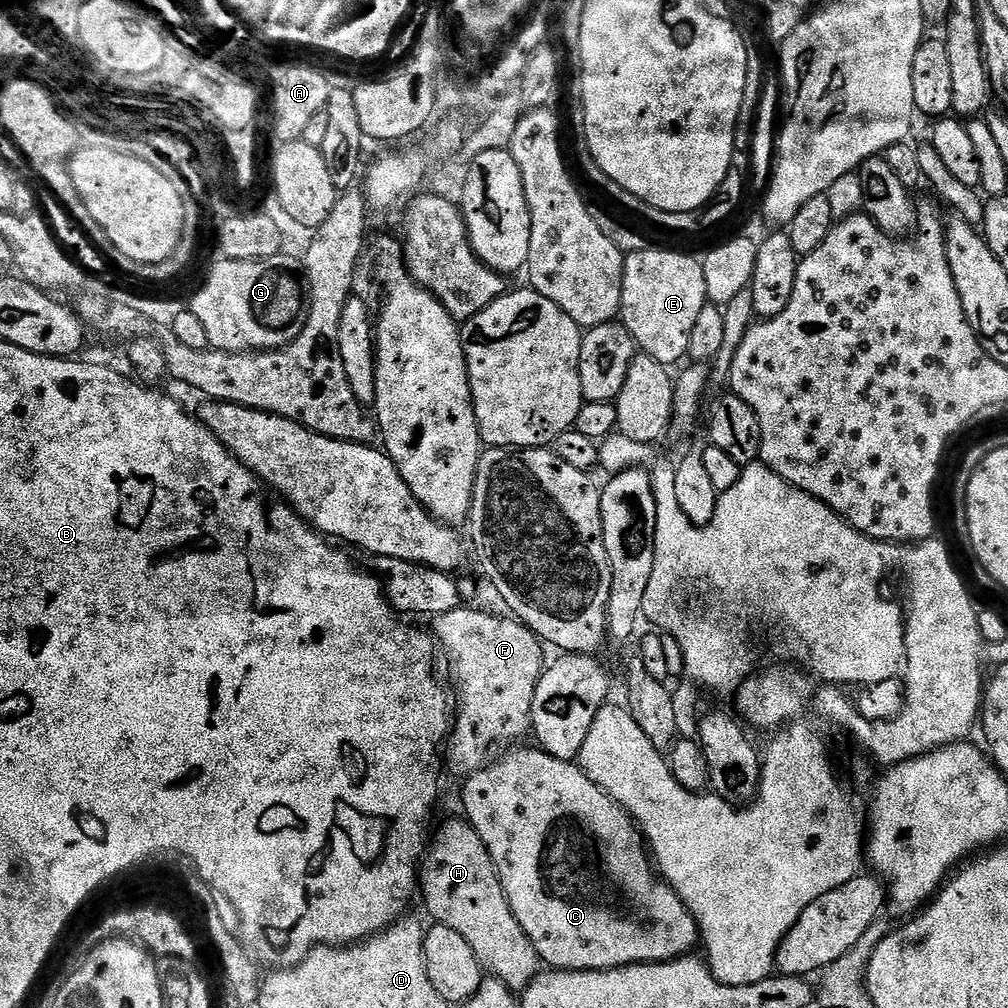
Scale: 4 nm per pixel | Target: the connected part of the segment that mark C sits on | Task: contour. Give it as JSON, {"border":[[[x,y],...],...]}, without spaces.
{"border":[[[516,746],[511,750],[505,751],[503,754],[496,757],[492,763],[487,764],[481,772],[475,772],[474,775],[467,777],[463,781],[464,784],[464,812],[469,824],[472,825],[473,830],[478,834],[478,838],[482,838],[482,842],[486,846],[486,850],[490,850],[490,858],[494,862],[496,872],[500,875],[502,882],[502,890],[506,894],[506,898],[510,902],[510,910],[514,914],[514,918],[518,918],[518,926],[522,926],[522,930],[526,930],[526,934],[530,938],[530,942],[534,946],[534,950],[540,955],[541,961],[549,969],[558,972],[597,972],[598,970],[610,970],[611,968],[624,968],[628,964],[660,964],[663,960],[677,960],[679,956],[689,955],[693,951],[692,948],[697,943],[701,943],[702,937],[700,935],[700,927],[696,925],[696,918],[692,911],[688,909],[682,902],[682,898],[678,898],[678,894],[668,885],[667,880],[663,879],[654,867],[653,857],[650,855],[649,849],[646,847],[646,841],[632,815],[622,807],[618,802],[614,802],[614,798],[610,798],[610,794],[606,794],[606,790],[602,790],[594,782],[590,782],[587,774],[581,770],[579,763],[570,760],[559,760],[550,754],[546,754],[539,747],[531,746],[532,748],[520,748],[524,746]]]}

